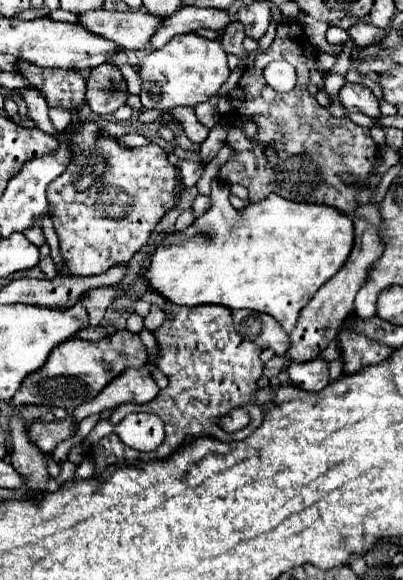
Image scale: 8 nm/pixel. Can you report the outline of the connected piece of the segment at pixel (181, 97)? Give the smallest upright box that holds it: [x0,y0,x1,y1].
[139,33,229,109]

